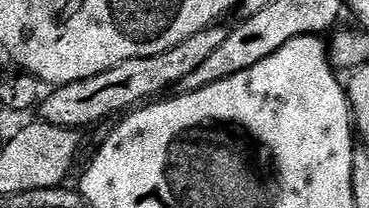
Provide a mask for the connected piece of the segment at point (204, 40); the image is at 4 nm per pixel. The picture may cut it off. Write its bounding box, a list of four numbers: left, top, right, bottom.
[41,25,227,129]

